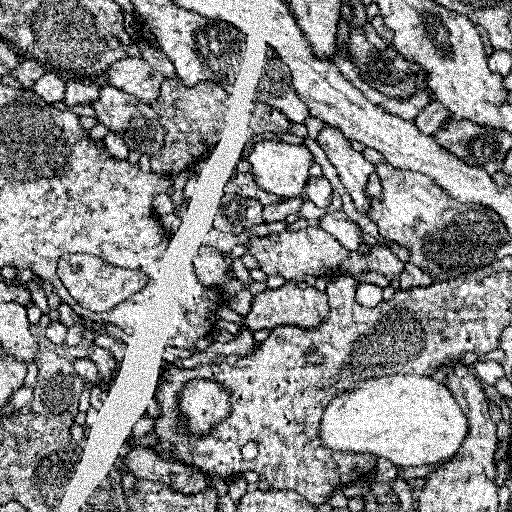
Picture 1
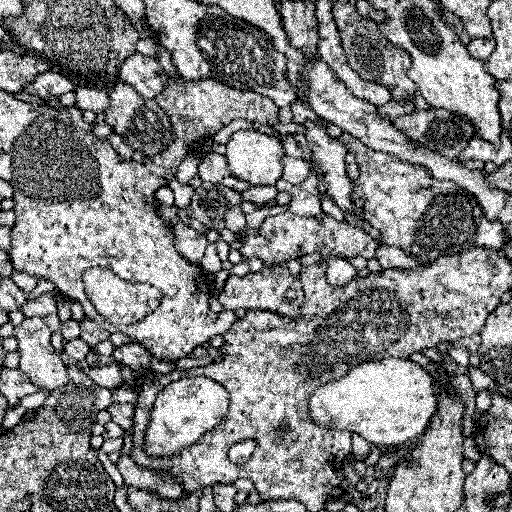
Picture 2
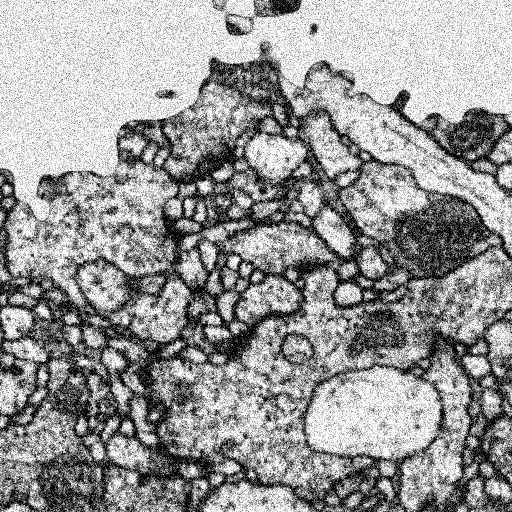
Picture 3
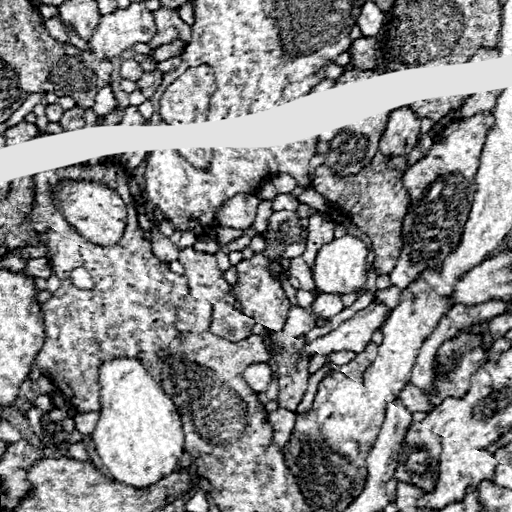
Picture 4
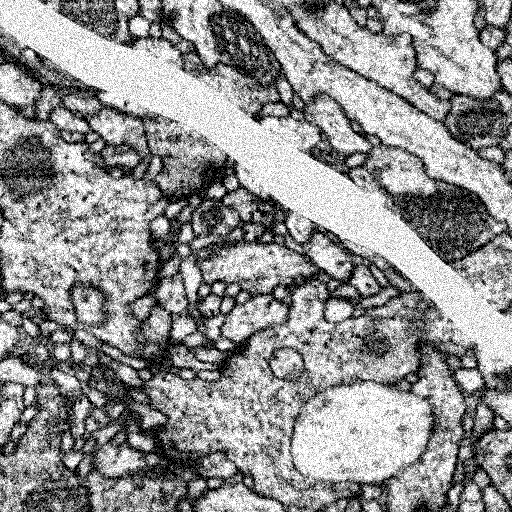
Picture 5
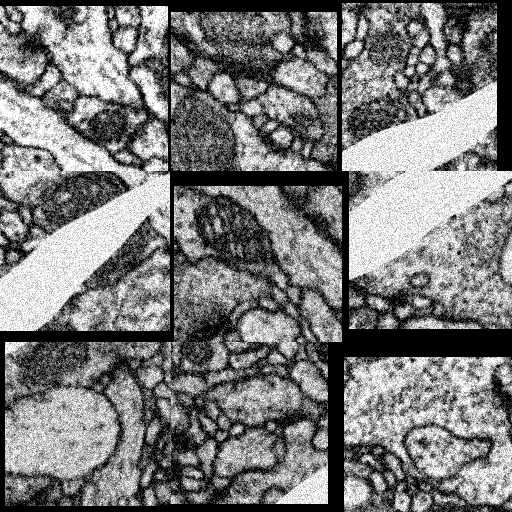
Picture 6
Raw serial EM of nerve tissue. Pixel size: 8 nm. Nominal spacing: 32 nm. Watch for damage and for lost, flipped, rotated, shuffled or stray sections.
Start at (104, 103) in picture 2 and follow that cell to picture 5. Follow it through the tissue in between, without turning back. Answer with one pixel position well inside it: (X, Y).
(84, 105)

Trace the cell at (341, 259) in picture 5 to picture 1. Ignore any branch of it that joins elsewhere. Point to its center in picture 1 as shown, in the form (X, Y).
(336, 223)

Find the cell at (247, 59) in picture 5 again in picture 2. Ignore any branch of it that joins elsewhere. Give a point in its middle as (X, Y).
(207, 44)

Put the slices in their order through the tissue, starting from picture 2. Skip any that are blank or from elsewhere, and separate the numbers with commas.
2, 4, 1, 6, 3, 5

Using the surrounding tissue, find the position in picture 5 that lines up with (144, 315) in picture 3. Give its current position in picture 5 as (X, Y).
(130, 336)

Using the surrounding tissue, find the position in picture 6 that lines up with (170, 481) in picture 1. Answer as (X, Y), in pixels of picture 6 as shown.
(483, 153)

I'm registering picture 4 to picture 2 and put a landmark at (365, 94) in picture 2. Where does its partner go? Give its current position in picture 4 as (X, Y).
(418, 361)

